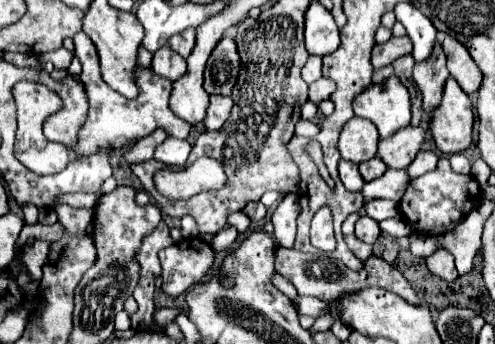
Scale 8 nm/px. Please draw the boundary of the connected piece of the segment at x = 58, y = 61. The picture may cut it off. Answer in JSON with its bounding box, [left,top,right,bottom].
[46,48,72,70]

